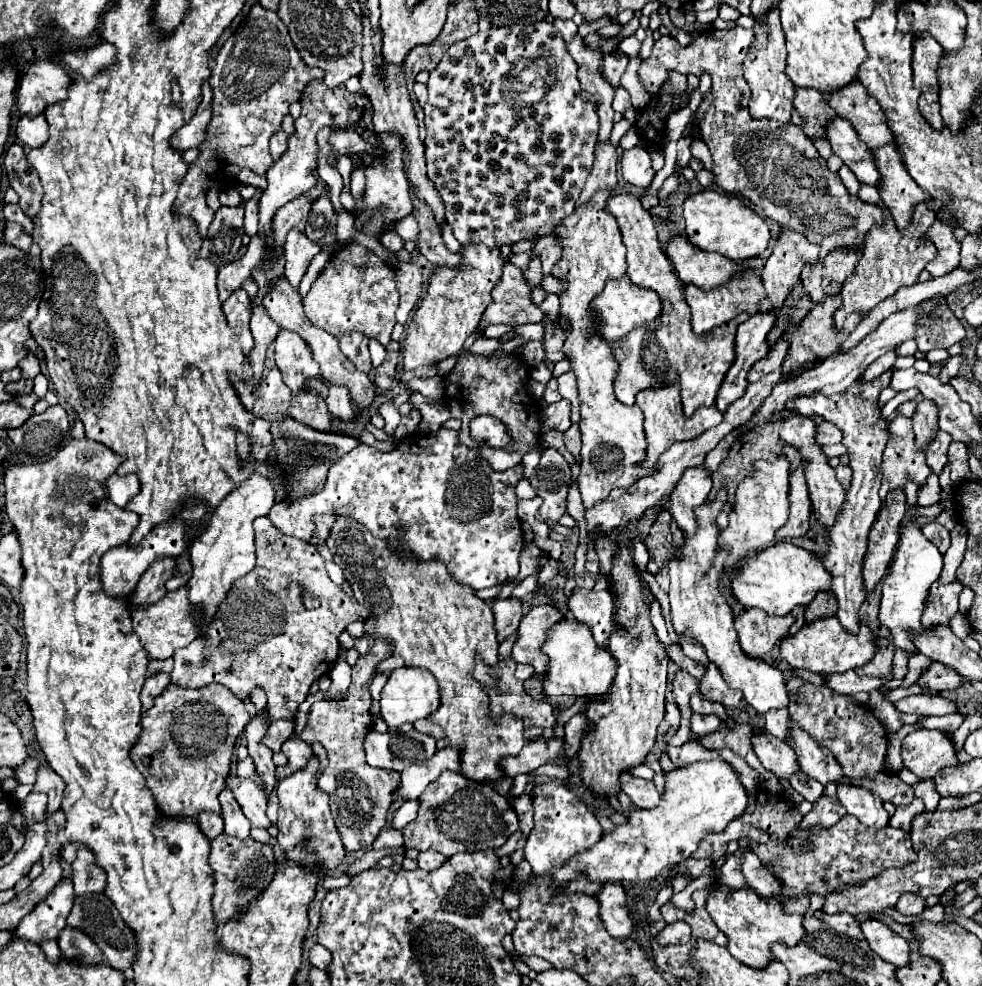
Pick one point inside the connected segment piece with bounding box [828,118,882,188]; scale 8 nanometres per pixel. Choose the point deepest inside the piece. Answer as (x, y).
(841, 134)

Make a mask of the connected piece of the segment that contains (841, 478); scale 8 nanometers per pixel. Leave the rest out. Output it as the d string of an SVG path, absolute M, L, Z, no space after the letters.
M838 464L838 466L836 466L836 478L838 478L838 482L842 484L842 488L848 490L848 488L850 488L850 482L852 482L852 470L850 470L850 466Z

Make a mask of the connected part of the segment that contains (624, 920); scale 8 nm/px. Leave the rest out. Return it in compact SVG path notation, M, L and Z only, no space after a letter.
M608 882L600 894L600 918L606 924L606 930L616 938L628 938L634 932L632 916L626 908L626 894L618 882Z

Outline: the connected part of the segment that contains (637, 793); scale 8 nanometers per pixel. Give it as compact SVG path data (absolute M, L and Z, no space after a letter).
M628 772L622 774L620 782L622 782L622 792L630 796L630 800L634 802L636 808L650 810L650 808L654 808L660 802L660 794L656 792L654 782L636 778L636 776L628 774Z

